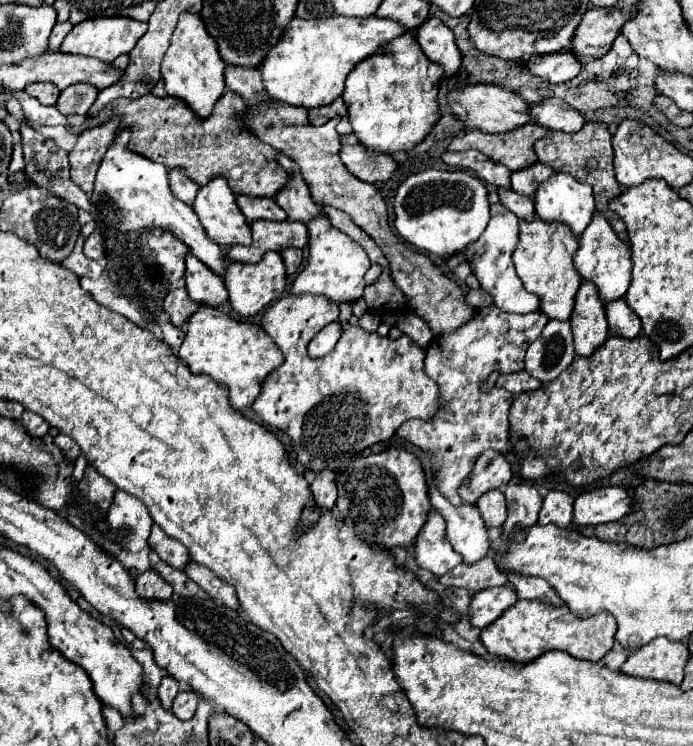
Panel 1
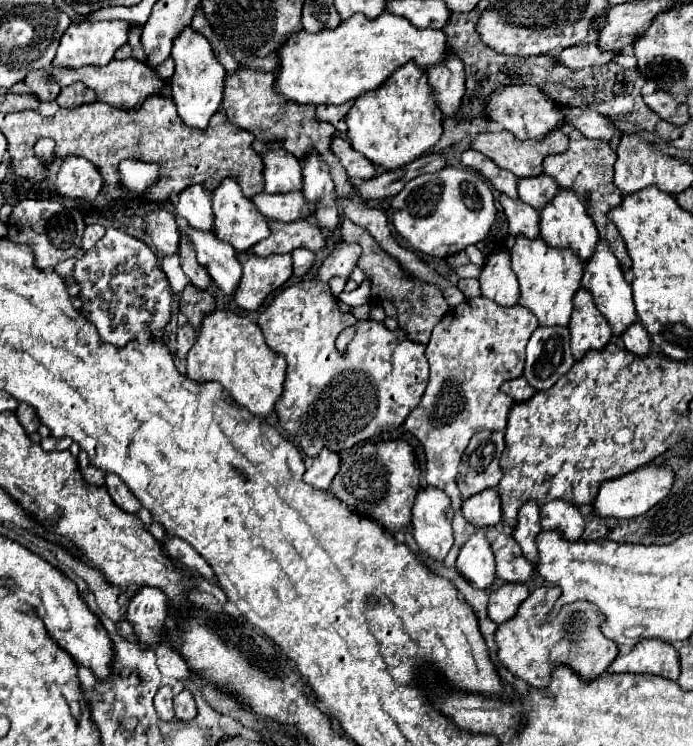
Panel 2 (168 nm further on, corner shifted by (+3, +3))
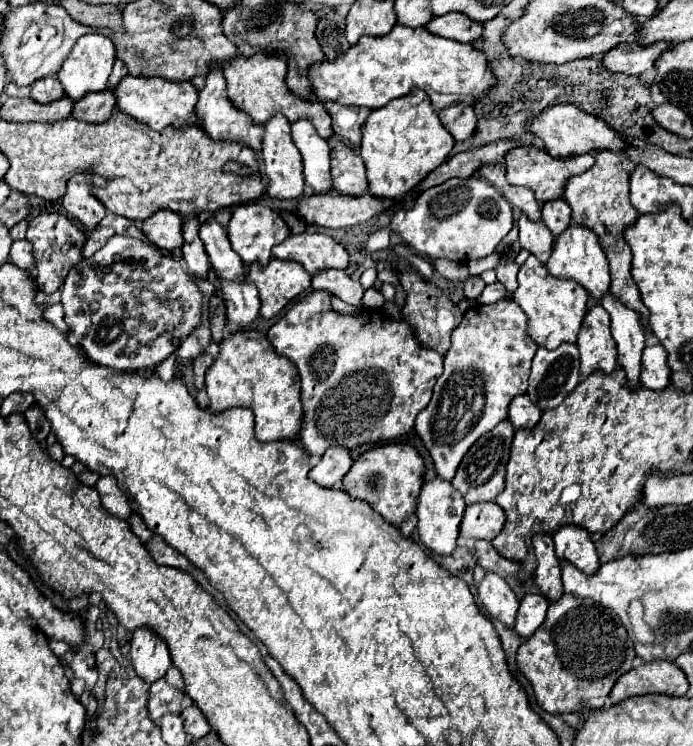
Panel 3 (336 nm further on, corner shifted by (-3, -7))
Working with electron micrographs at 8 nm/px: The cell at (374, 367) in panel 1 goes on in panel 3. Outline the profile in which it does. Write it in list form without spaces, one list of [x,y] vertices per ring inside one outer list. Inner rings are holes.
[[[328,290],[308,292],[266,334],[274,350],[292,360],[300,372],[304,408],[300,440],[316,458],[322,458],[330,446],[344,446],[354,452],[362,444],[390,442],[406,434],[414,426],[416,414],[428,406],[434,382],[442,374],[442,354],[422,348],[404,320],[392,320],[382,310],[362,310],[358,316],[348,316],[334,312],[330,302]]]

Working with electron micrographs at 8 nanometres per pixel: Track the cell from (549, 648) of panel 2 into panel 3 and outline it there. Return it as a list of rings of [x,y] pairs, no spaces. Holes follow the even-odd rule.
[[[526,594],[516,612],[514,632],[526,638],[516,654],[518,670],[532,684],[538,704],[550,714],[576,712],[582,704],[602,708],[616,680],[632,670],[636,656],[632,640],[612,610],[572,594],[564,594],[560,600],[550,602],[550,606],[542,594]]]

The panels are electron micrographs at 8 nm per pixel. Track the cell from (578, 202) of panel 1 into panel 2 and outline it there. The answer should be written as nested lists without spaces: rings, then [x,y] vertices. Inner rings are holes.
[[[560,190],[558,198],[554,198],[550,202],[550,206],[546,206],[540,212],[540,238],[552,246],[552,248],[570,248],[574,252],[574,256],[578,256],[582,262],[588,262],[596,250],[598,244],[598,230],[594,226],[594,222],[590,220],[584,204],[578,200],[578,196],[570,194],[570,190]]]

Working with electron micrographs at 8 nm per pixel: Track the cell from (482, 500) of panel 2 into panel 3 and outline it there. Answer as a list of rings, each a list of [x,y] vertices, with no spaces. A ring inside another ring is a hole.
[[[478,502],[464,510],[460,524],[462,538],[494,540],[506,522],[504,510],[496,502]]]

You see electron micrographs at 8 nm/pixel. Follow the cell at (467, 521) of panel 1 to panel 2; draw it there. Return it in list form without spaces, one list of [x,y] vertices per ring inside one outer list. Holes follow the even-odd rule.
[[[476,532],[470,540],[460,548],[456,560],[458,572],[478,590],[490,590],[496,574],[494,574],[494,556],[484,532]]]

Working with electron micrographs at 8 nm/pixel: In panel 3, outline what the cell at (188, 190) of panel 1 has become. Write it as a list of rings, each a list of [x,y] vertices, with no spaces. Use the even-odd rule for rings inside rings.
[[[212,216],[200,224],[200,238],[204,242],[206,254],[210,258],[210,264],[216,276],[222,276],[228,280],[244,278],[244,262],[232,250],[226,236],[226,228],[222,228]]]

